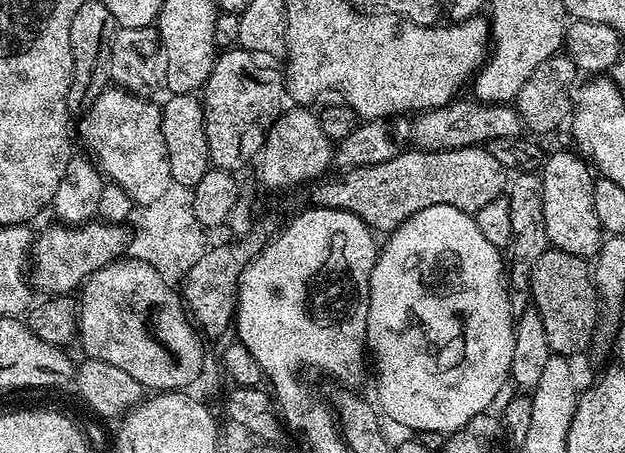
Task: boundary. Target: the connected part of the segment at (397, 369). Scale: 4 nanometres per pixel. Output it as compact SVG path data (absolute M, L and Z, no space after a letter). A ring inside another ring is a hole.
M435 204L431 208L423 208L423 212L408 218L402 226L398 226L386 238L389 239L383 242L383 249L378 253L377 263L373 265L373 274L369 277L369 307L367 308L367 332L365 333L365 344L371 358L373 354L373 366L377 369L375 402L386 419L389 417L391 421L406 426L407 429L413 430L412 432L426 430L448 436L453 431L466 426L475 416L486 413L490 409L489 405L500 396L505 382L507 386L510 381L511 356L515 352L515 336L513 335L515 317L508 300L507 262L499 247L491 244L483 237L483 232L479 232L476 217L451 204Z

